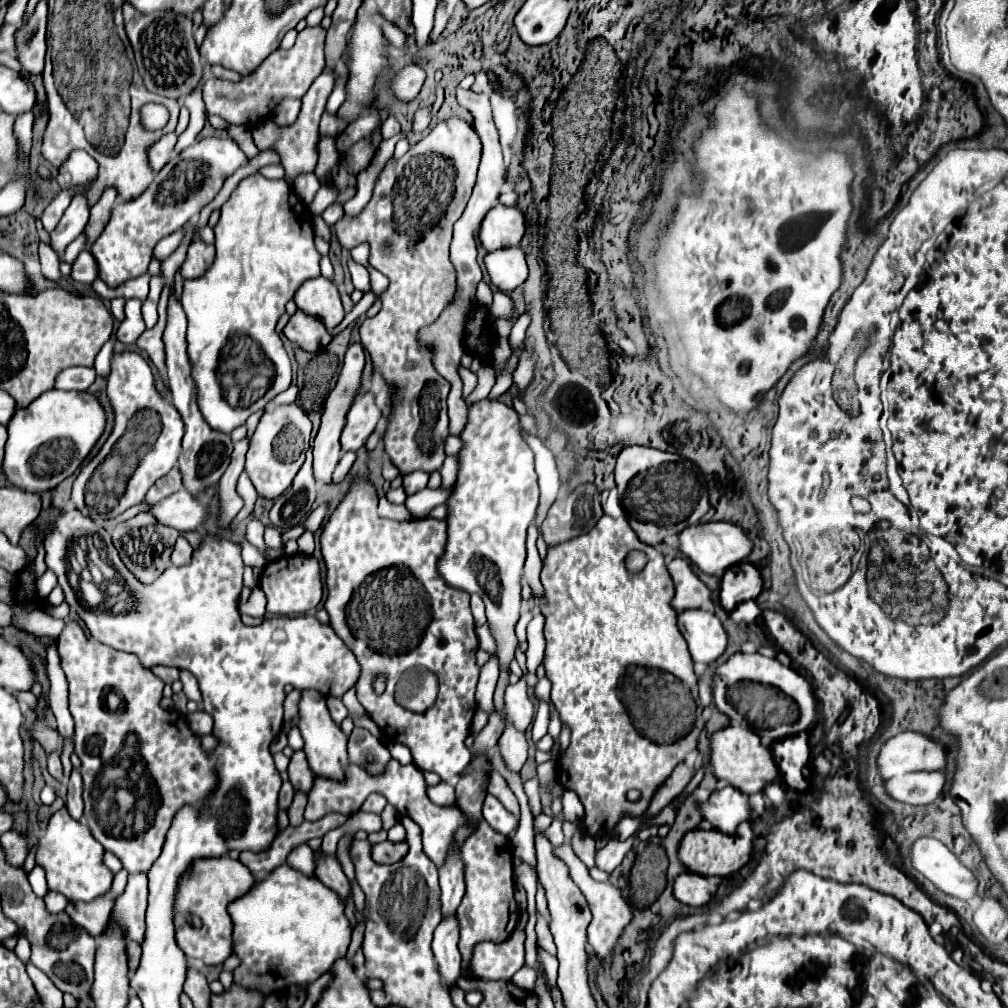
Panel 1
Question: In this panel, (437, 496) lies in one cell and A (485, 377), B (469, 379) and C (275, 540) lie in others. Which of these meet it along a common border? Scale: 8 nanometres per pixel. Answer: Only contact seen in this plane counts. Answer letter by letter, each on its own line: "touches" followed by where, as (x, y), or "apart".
A: apart
B: apart
C: apart

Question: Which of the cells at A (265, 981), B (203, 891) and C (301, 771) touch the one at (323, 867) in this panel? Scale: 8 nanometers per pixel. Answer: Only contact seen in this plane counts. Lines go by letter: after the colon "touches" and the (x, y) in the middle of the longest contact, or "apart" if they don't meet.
A: touches (330, 888)
B: apart
C: apart

